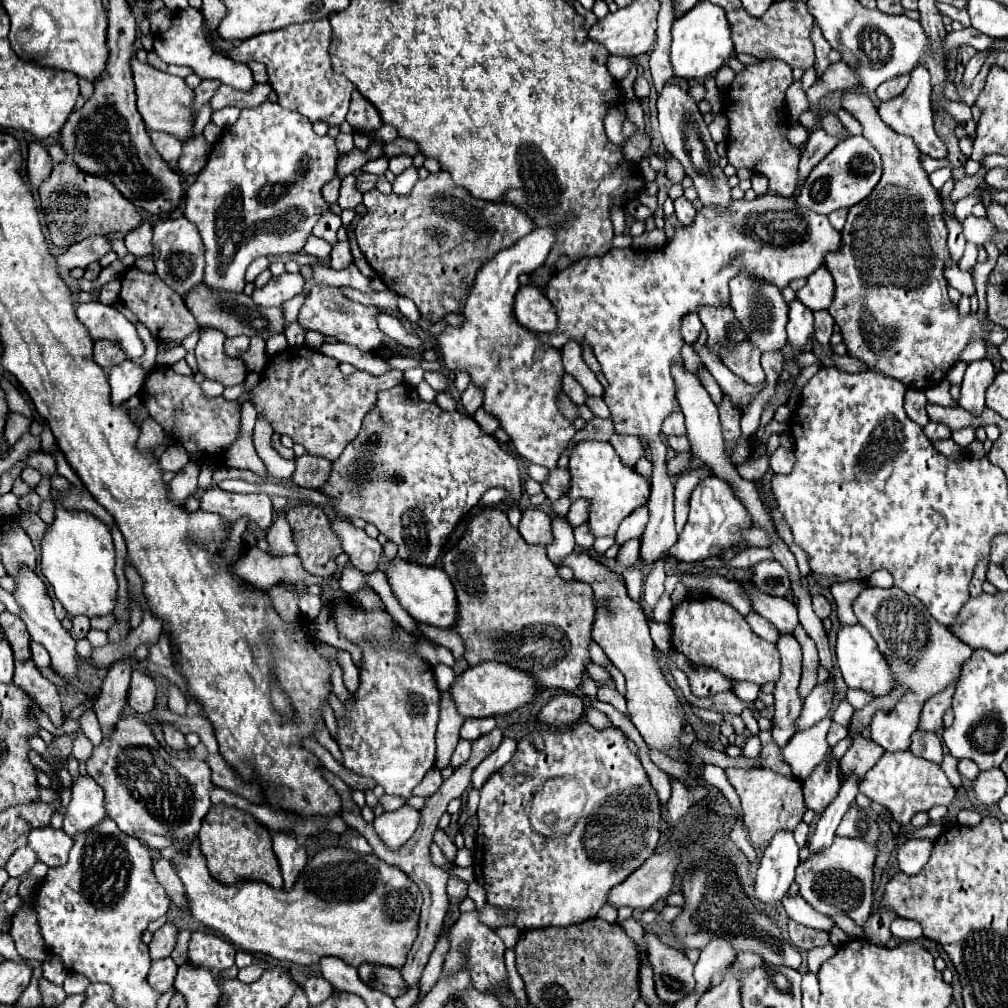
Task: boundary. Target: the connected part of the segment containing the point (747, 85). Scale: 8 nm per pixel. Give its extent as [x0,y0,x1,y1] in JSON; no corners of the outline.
[726,60,800,198]

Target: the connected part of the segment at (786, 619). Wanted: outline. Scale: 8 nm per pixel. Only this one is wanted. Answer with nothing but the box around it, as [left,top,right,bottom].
[746,586,798,634]

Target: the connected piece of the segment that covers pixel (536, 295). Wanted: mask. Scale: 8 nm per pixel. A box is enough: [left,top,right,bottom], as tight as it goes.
[514,286,558,332]

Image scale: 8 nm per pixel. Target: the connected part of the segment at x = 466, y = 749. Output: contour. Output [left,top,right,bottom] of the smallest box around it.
[450,740,470,768]

